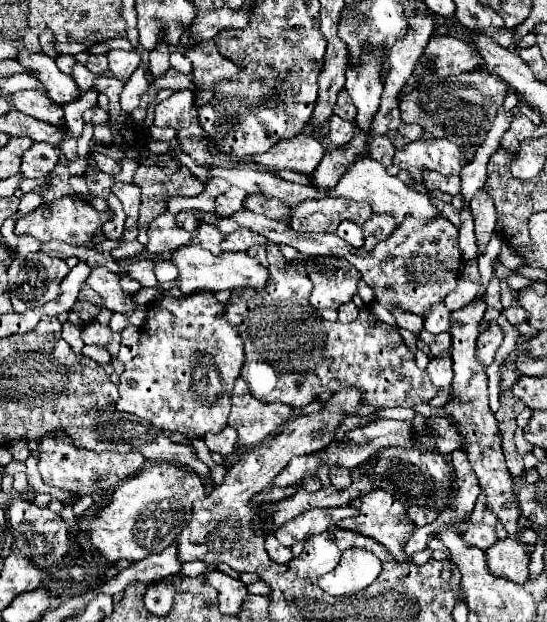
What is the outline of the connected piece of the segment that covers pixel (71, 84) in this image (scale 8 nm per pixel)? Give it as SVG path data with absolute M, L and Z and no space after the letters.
M21 51L19 53L19 63L27 65L27 69L35 71L35 77L47 87L51 101L55 101L59 105L67 105L67 103L79 99L81 91L77 87L77 83L73 81L73 77L63 73L55 65L55 61L51 57L47 57L45 53Z

